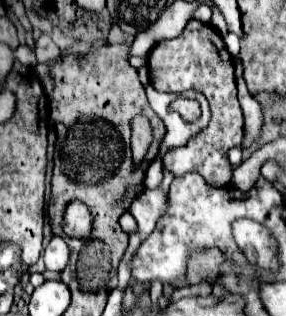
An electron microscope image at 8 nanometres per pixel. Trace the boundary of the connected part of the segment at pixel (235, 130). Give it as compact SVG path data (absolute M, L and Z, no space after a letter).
M189 21L185 31L177 39L159 41L149 53L149 81L157 91L181 93L185 89L201 91L211 107L211 121L207 129L191 137L185 147L171 149L163 157L163 167L173 173L173 177L183 177L185 173L199 173L211 187L227 187L231 181L231 163L227 159L229 149L241 145L243 139L243 115L237 101L235 85L235 65L219 35L219 31L201 21Z

